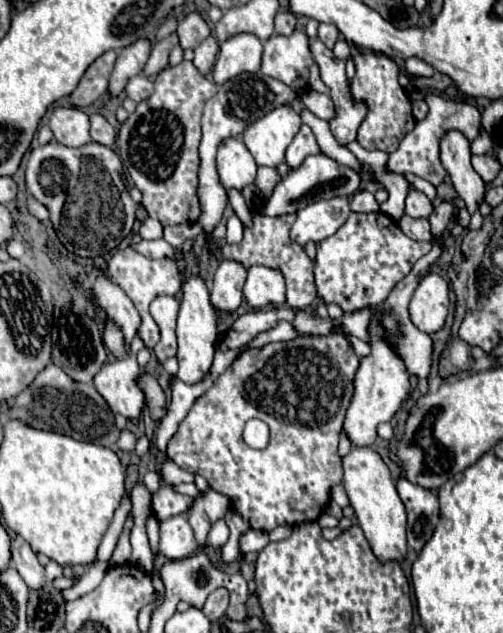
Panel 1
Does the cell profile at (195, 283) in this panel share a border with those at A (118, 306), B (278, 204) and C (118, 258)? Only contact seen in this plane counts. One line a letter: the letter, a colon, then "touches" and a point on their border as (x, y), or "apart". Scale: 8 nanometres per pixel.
A: apart
B: apart
C: touches (181, 287)

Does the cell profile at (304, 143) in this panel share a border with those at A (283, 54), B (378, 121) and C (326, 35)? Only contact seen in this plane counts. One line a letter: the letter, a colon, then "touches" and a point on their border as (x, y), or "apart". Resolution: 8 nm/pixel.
A: apart
B: apart
C: apart

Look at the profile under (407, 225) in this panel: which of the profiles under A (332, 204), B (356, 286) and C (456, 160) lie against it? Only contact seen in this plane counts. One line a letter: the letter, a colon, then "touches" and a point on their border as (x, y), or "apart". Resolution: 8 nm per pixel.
A: apart
B: touches (410, 237)
C: apart

